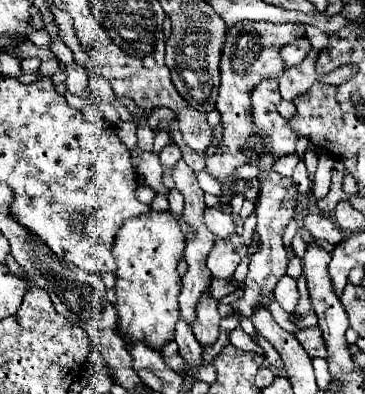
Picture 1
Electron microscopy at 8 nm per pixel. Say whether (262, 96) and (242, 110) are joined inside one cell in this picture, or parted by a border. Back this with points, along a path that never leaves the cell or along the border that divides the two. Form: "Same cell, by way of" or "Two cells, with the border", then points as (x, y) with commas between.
Two cells, with the border (254, 148), (261, 141), (261, 136), (255, 127), (252, 116), (252, 92), (264, 80), (278, 79)

